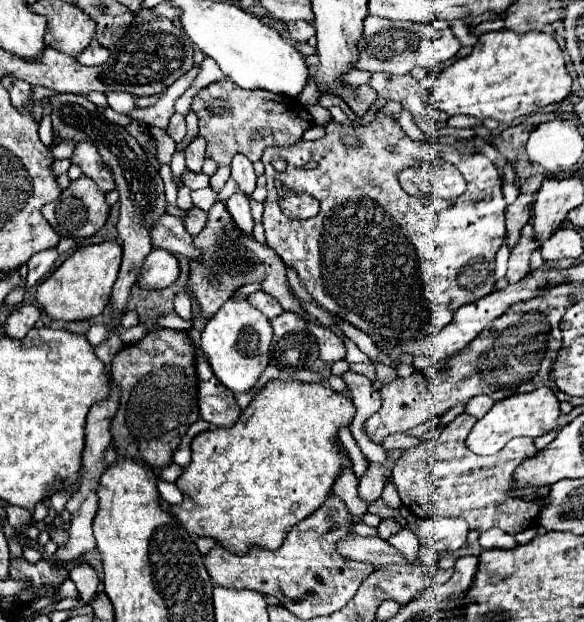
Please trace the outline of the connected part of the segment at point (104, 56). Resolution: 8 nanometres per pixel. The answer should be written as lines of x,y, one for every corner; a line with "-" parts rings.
93,41
89,45
89,49
85,49
85,53
81,53
81,57
77,57
77,61
81,65
103,65
109,59
109,49
97,45
97,41

